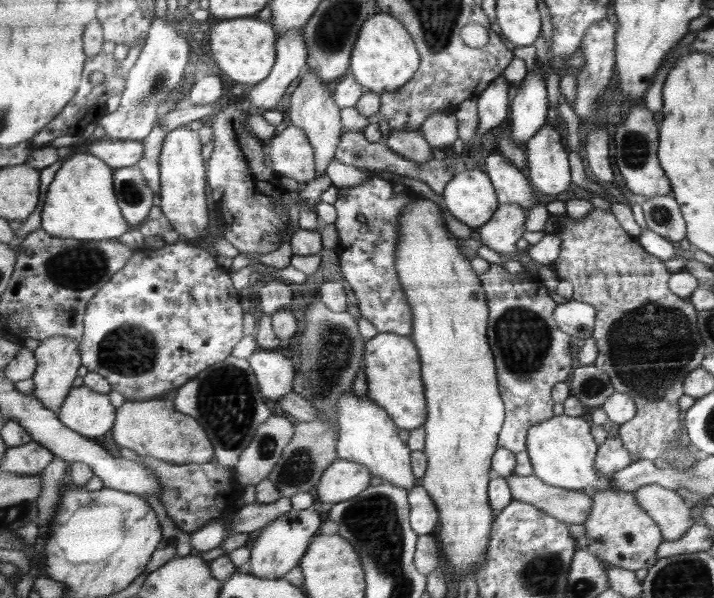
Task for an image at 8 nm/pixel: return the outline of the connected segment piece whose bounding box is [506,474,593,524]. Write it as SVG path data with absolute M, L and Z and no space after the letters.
M512 474L506 481L512 498L533 504L562 522L584 524L589 520L593 497L583 491L550 486L534 474Z

